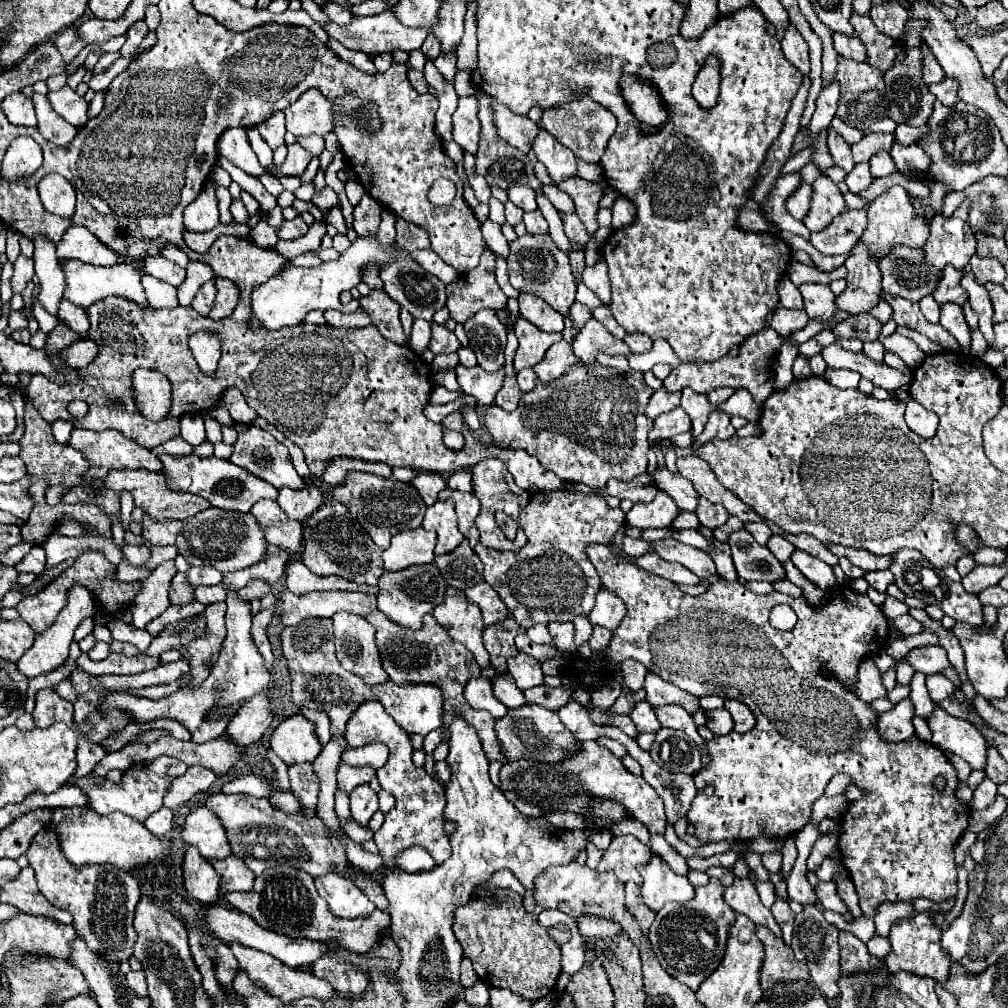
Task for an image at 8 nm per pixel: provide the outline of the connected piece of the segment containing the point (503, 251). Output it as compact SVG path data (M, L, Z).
M484 221L484 223L482 223L482 235L484 235L486 245L488 245L492 251L496 251L496 253L502 255L502 257L508 257L508 241L506 241L506 237L502 235L500 225L496 225L494 221Z

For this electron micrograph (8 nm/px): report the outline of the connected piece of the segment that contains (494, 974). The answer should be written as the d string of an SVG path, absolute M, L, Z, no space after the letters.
M500 889L500 891L490 891L490 893L488 891L478 891L478 899L468 901L466 905L456 909L452 929L454 929L454 935L458 937L458 941L464 949L464 955L472 959L474 971L478 973L480 981L484 981L490 987L506 987L506 989L522 995L528 1001L538 1001L554 989L556 979L562 973L560 945L550 938L548 927L538 925L536 917L528 915L524 911L522 897L516 895L510 889Z

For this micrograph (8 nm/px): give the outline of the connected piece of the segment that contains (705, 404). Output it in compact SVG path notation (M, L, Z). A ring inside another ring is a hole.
M692 389L682 391L682 403L680 405L688 413L688 417L692 419L692 435L696 439L702 433L702 429L704 429L704 425L708 421L708 415L716 407L706 399L706 395L698 395Z

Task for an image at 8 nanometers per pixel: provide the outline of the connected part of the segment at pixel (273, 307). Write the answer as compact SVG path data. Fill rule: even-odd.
M358 237L356 243L350 245L348 251L340 253L338 261L322 263L316 269L308 267L288 265L282 269L278 275L270 277L266 283L256 285L250 297L250 309L252 309L252 319L248 325L252 329L282 329L282 327L294 327L304 321L304 315L312 309L336 309L336 297L352 289L360 283L360 269L364 269L370 261L376 263L376 267L382 267L382 263L390 261L394 253L400 251L396 245L388 249L380 249L376 237Z

